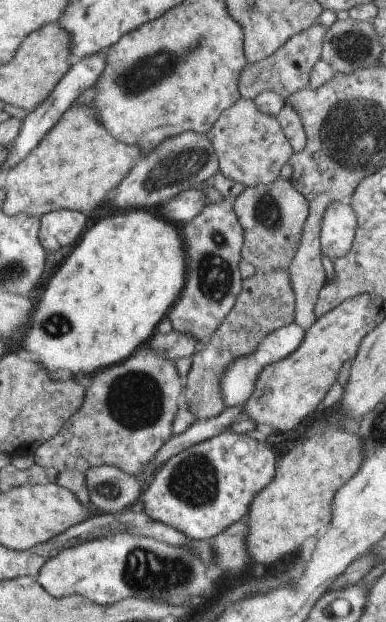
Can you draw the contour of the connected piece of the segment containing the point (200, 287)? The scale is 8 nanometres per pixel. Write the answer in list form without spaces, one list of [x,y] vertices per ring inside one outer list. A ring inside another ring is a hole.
[[[215,200],[205,206],[205,210],[191,220],[187,226],[181,226],[181,236],[187,250],[187,284],[181,298],[169,312],[175,332],[191,332],[201,346],[205,346],[217,328],[221,328],[227,314],[233,310],[237,296],[243,288],[243,246],[245,246],[245,228],[239,222],[233,200]]]

